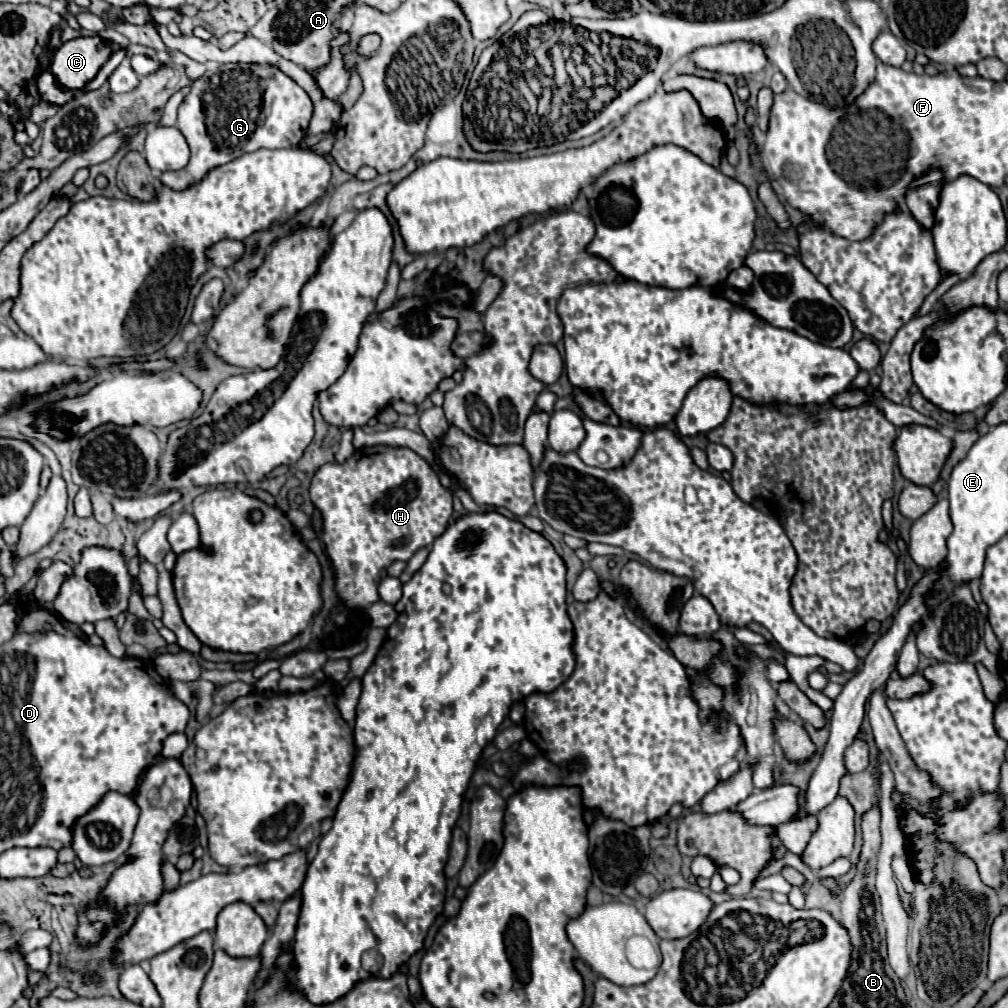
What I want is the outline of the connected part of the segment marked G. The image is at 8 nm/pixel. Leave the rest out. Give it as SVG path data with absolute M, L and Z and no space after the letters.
M224 63L218 65L214 71L206 71L200 79L192 83L190 93L182 101L178 109L178 129L186 137L192 157L190 163L180 171L166 171L160 175L160 181L172 189L184 189L196 181L200 181L212 167L224 165L244 153L252 153L256 149L268 147L298 147L300 141L306 137L308 123L312 117L312 101L308 93L296 85L286 73L282 73L274 65L258 65L258 63Z

